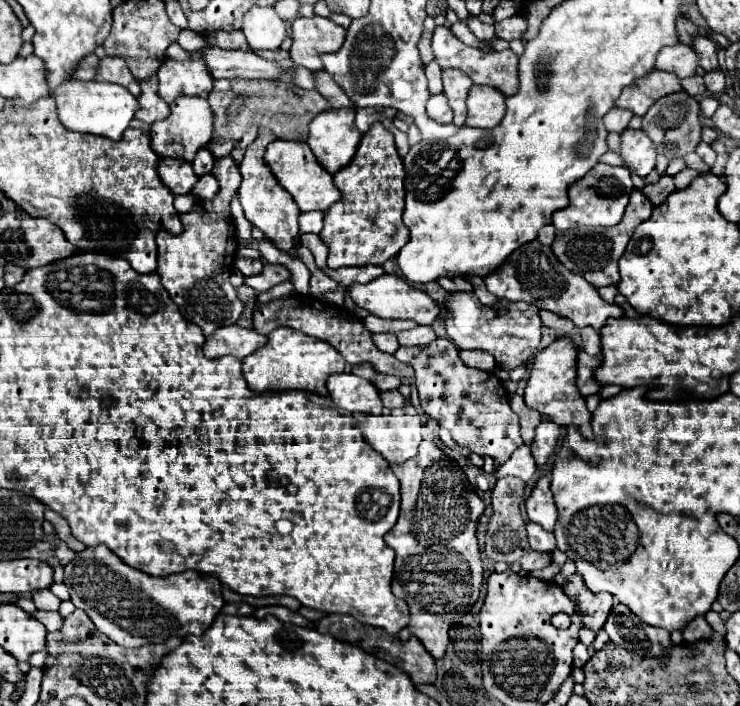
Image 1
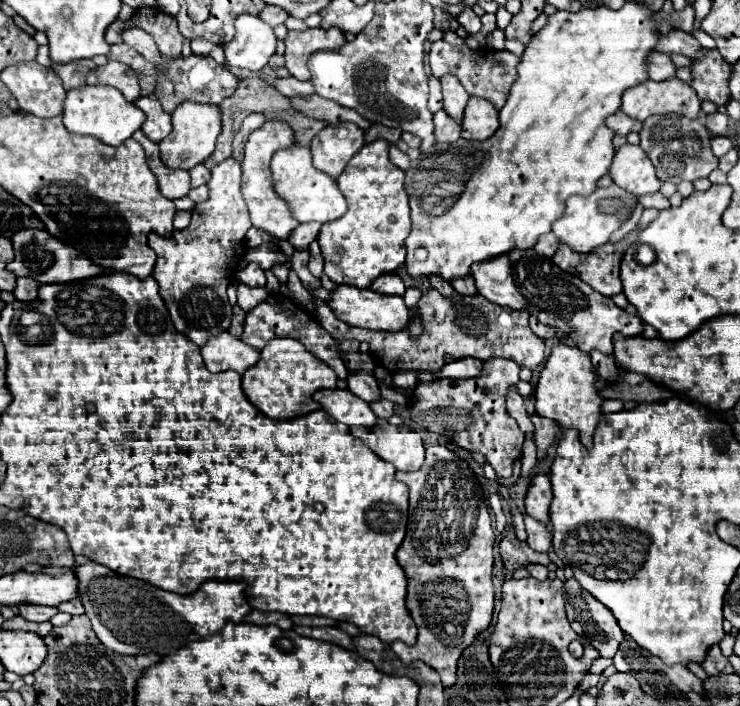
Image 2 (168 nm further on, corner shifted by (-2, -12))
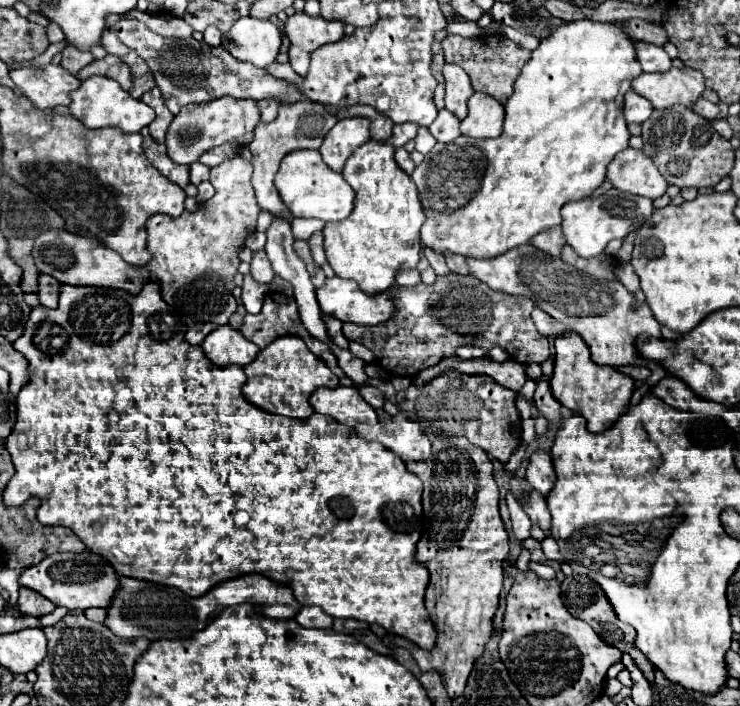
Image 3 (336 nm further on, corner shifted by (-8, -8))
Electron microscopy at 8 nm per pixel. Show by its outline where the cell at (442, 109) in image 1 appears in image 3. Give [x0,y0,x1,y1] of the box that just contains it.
[429,110,461,144]

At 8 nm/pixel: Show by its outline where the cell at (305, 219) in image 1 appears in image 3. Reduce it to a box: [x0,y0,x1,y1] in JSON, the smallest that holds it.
[291,218,325,240]

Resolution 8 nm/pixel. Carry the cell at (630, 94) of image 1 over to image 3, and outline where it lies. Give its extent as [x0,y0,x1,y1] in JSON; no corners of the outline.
[631,66,705,108]

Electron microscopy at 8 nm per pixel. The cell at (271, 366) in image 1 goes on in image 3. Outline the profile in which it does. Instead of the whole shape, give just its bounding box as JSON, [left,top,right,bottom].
[243,336,339,420]

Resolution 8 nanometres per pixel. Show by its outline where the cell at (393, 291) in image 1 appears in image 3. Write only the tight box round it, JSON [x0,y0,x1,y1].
[317,276,393,326]

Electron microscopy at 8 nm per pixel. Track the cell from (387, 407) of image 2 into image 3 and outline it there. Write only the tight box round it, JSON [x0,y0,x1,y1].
[359,384,385,408]

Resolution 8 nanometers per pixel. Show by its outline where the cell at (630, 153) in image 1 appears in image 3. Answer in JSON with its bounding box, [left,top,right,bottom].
[607,148,667,200]

